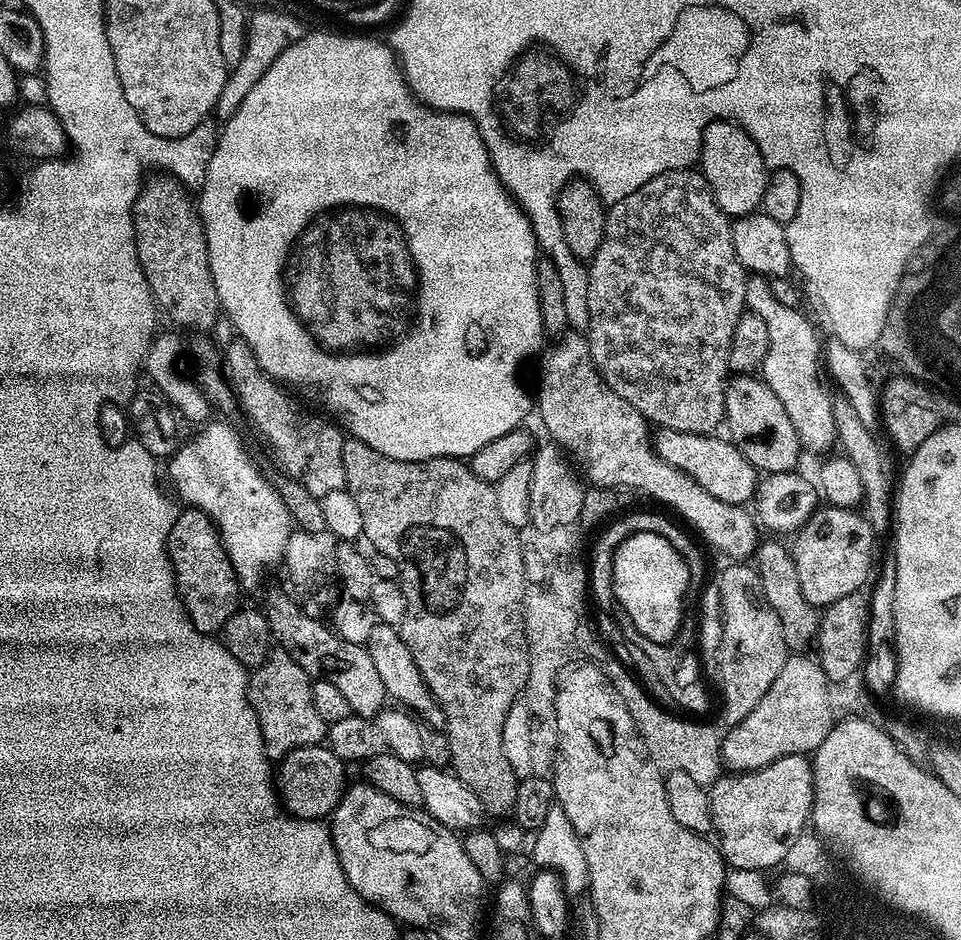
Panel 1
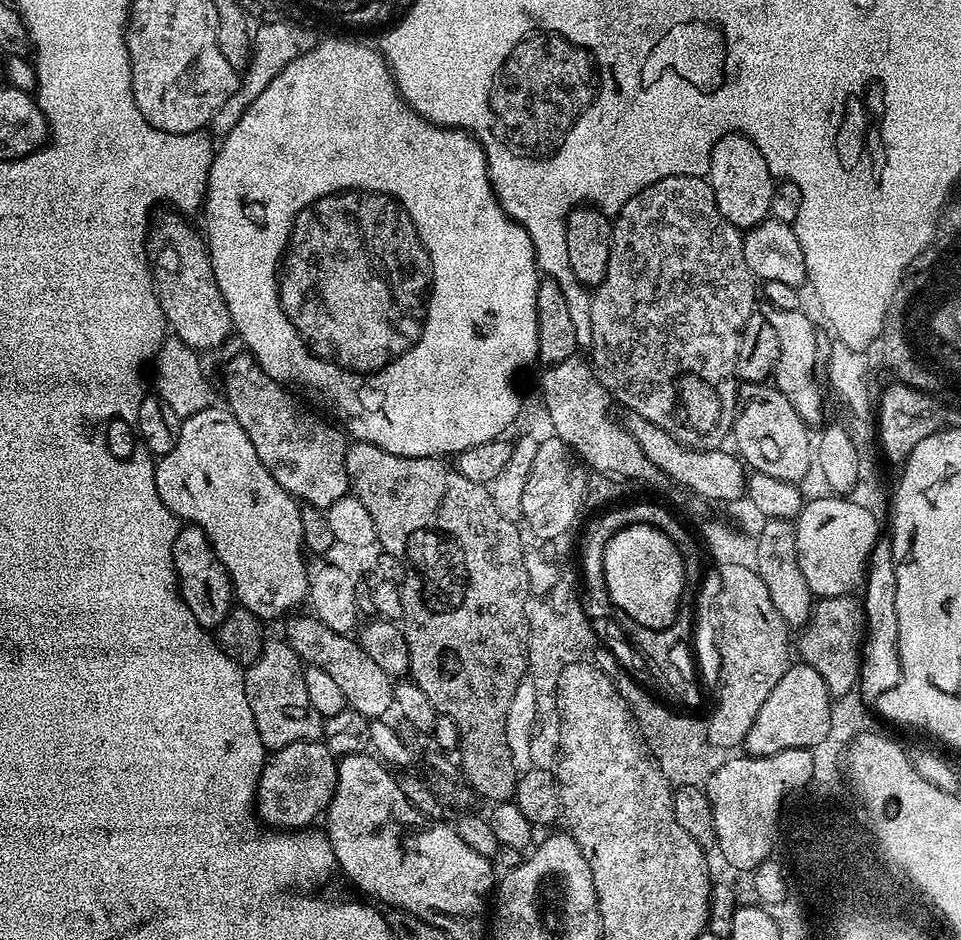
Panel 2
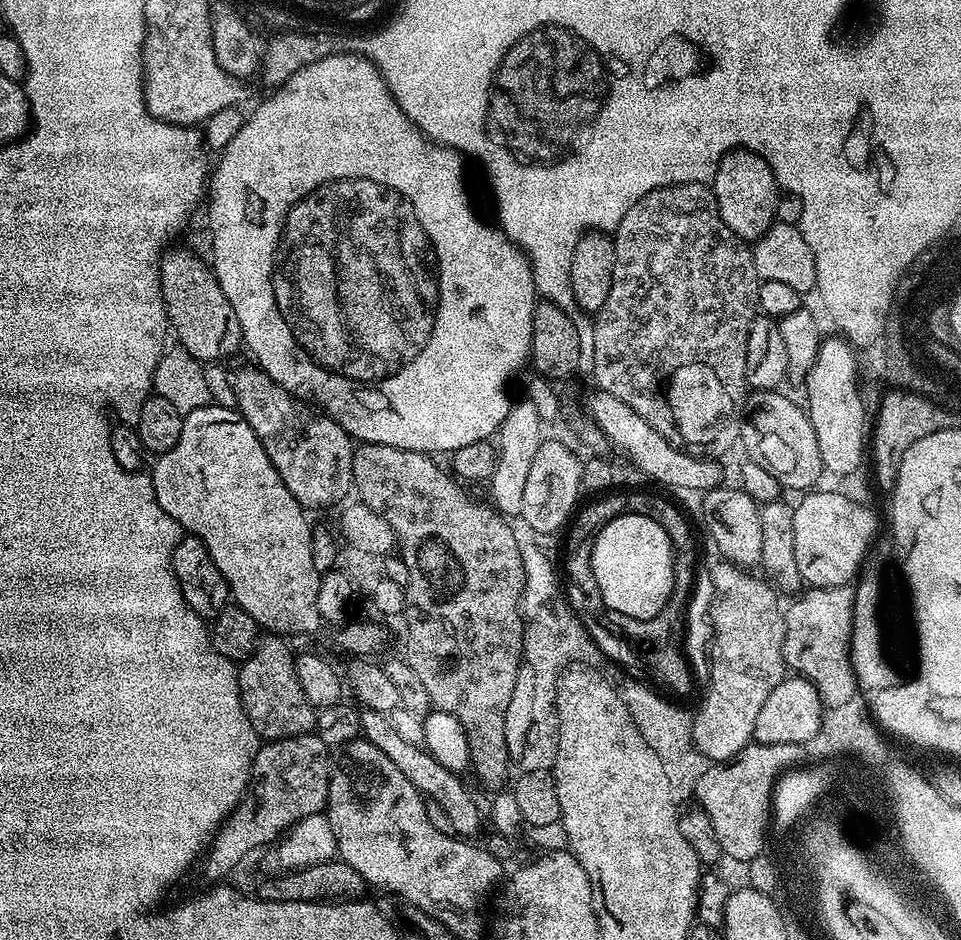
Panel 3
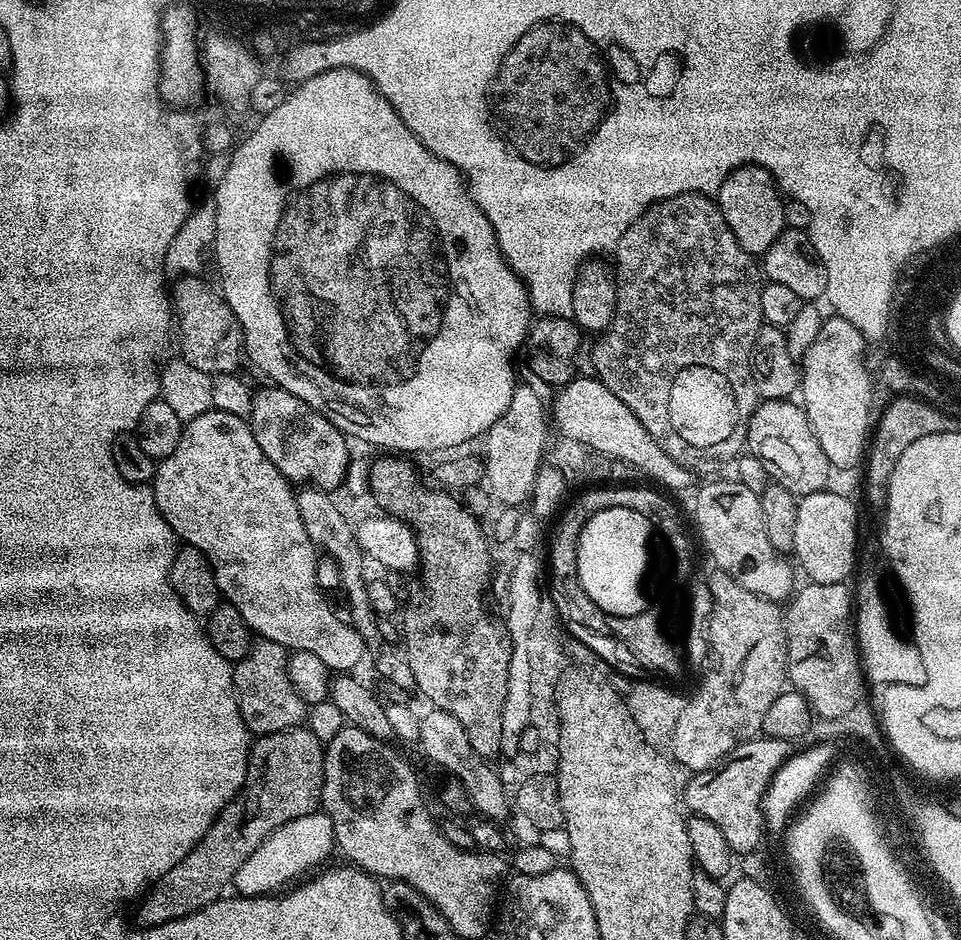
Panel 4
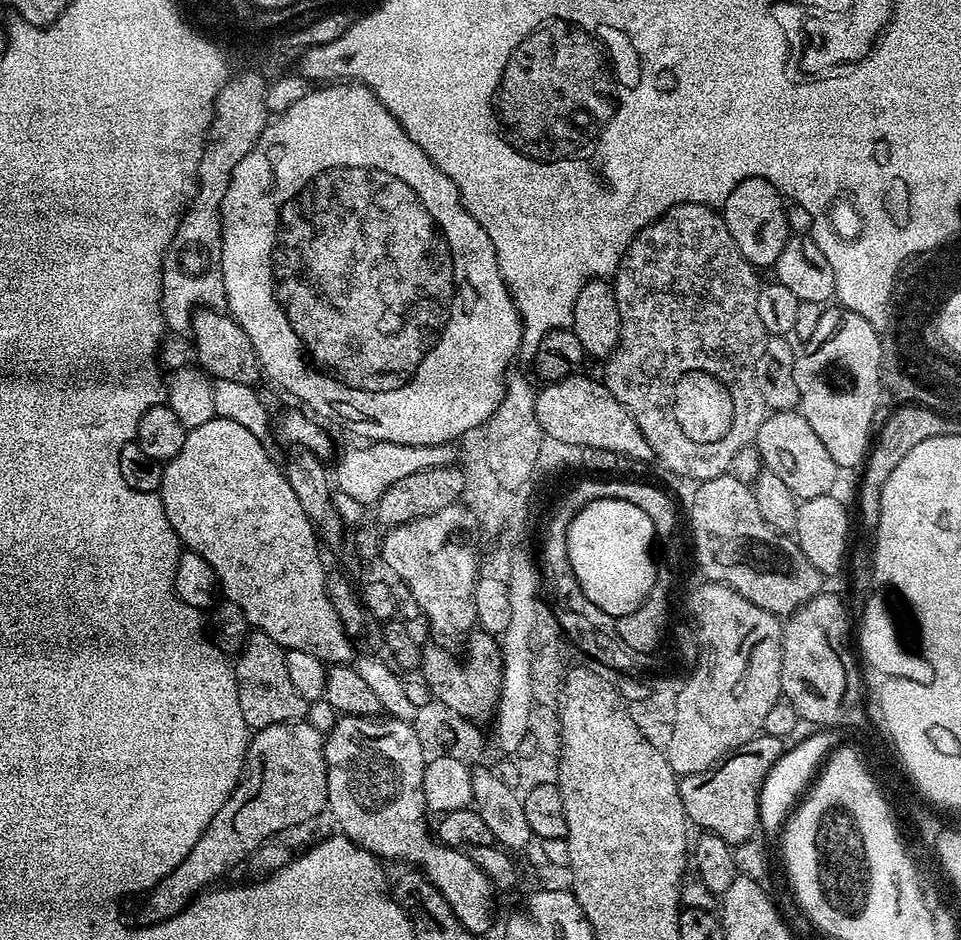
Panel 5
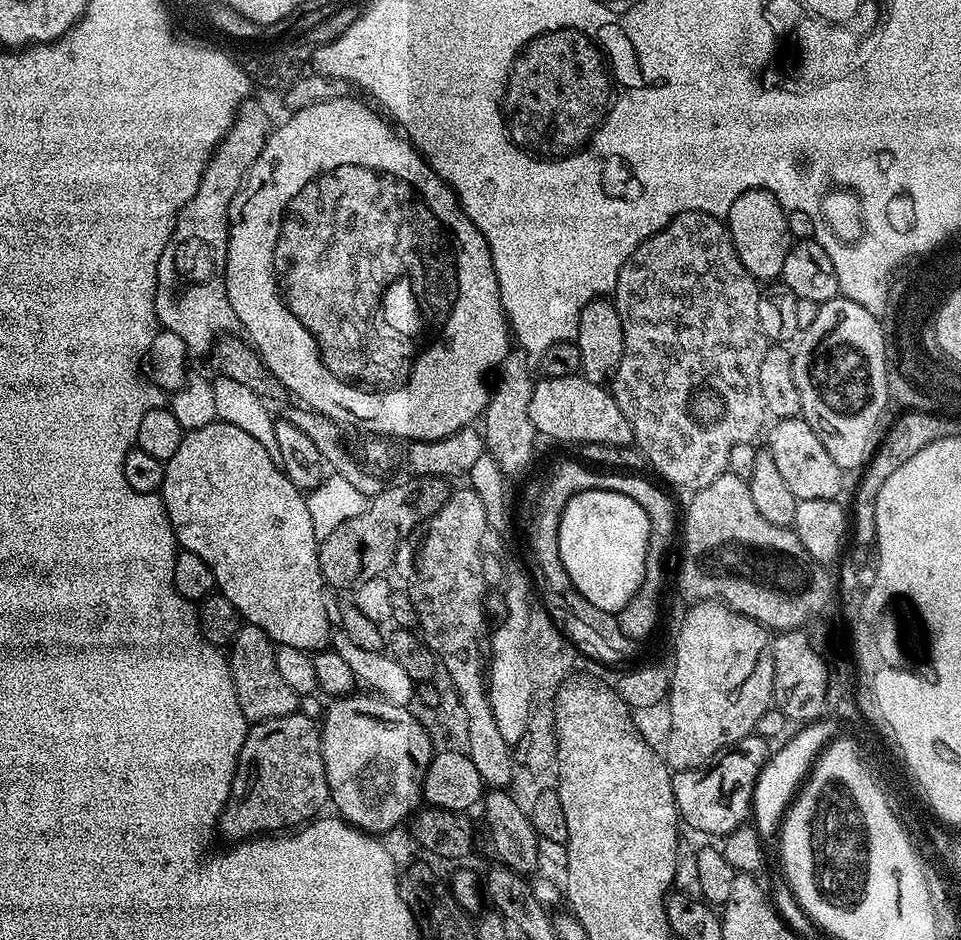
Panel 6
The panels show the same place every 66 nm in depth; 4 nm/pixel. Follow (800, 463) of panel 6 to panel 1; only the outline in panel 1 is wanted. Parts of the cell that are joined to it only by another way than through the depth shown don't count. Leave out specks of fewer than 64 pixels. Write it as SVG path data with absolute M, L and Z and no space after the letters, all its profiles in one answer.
M752 374L733 375L724 385L724 410L727 435L757 470L767 474L791 472L797 467L802 453L800 439L790 422L790 414L786 414L786 406L782 406L778 394L763 379Z

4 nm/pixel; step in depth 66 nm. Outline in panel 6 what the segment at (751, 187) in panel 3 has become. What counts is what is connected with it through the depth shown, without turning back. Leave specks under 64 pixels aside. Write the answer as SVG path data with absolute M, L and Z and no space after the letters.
M751 188L734 198L726 217L728 233L732 236L742 258L742 266L758 282L772 282L781 275L787 254L794 245L794 238L788 229L788 212L770 194L761 188Z

